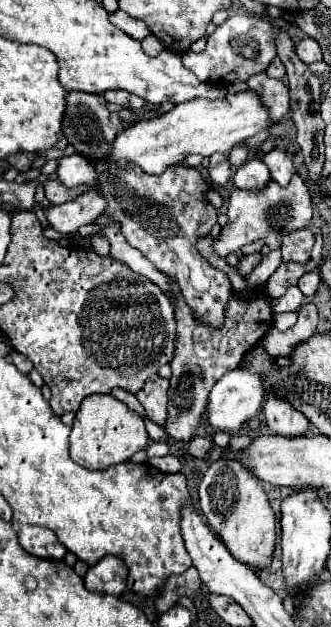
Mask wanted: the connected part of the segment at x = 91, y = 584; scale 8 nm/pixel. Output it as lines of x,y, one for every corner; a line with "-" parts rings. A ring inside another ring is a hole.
105,556
85,574
85,586
93,592
119,596
127,586
127,566
119,556

